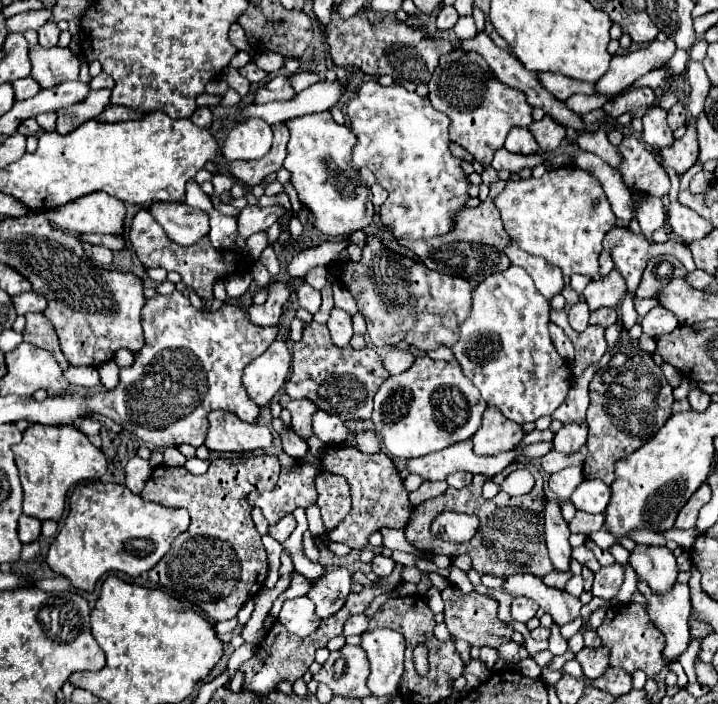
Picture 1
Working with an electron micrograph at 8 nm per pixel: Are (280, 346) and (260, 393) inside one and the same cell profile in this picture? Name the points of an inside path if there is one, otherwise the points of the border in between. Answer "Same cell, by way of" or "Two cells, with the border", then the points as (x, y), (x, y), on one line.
Same cell, by way of (278, 358)

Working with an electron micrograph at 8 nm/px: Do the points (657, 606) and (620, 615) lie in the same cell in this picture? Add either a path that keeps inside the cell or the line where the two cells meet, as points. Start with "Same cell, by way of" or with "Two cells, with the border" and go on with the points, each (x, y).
Two cells, with the border (647, 608), (650, 620), (654, 622), (665, 636), (665, 648), (662, 650), (662, 656), (669, 663)

